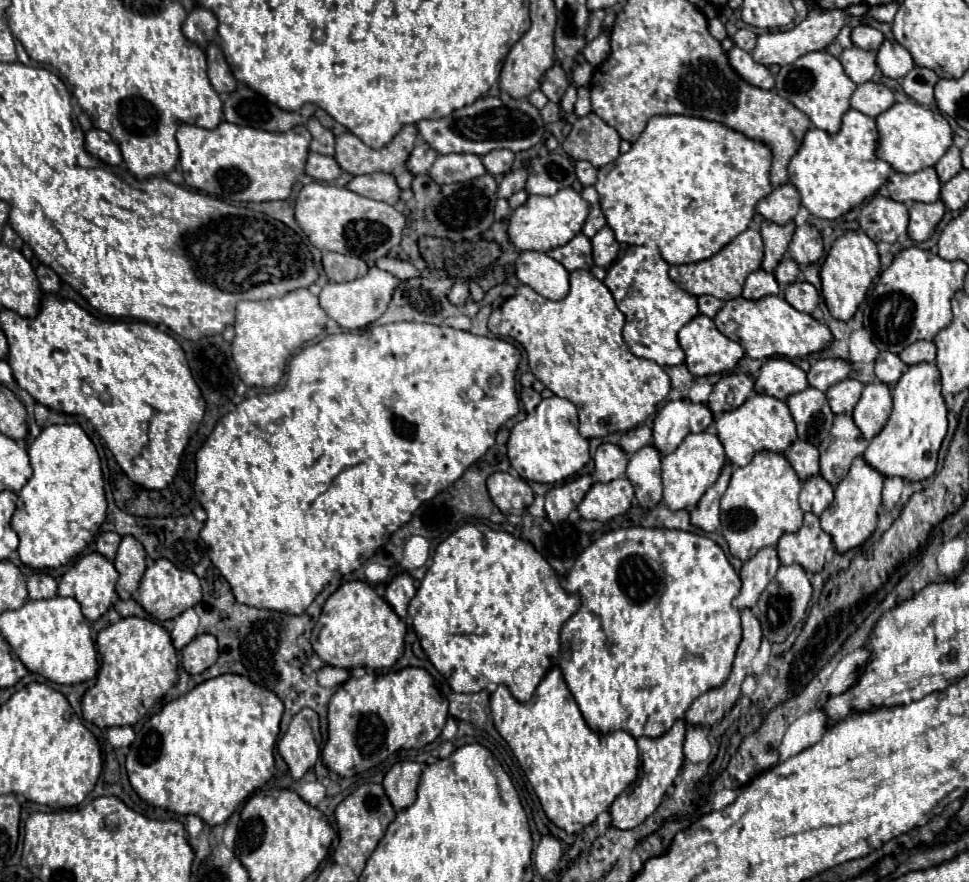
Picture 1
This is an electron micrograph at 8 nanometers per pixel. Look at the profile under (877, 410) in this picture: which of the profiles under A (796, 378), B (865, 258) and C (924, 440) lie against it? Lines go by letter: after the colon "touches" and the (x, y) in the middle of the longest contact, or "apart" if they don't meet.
A: apart
B: apart
C: touches (888, 417)

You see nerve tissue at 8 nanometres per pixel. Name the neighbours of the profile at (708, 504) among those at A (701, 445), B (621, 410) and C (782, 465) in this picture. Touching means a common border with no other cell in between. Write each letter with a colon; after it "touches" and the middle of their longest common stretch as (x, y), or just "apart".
A: touches (709, 486)
B: apart
C: touches (721, 498)

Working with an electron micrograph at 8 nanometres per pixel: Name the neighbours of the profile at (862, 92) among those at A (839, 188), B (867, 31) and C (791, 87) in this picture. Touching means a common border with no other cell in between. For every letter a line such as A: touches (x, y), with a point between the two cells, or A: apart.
A: touches (862, 113)
B: apart
C: touches (851, 96)

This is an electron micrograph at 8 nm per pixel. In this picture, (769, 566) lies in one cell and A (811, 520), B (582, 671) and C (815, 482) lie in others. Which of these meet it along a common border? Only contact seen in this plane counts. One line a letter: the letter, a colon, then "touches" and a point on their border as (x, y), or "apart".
A: touches (777, 555)
B: touches (737, 594)
C: apart

